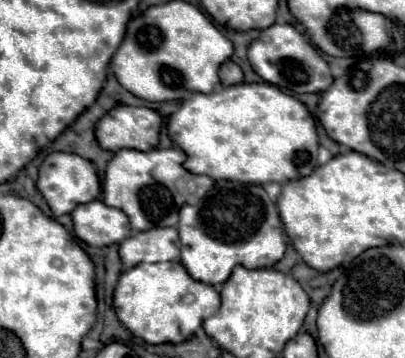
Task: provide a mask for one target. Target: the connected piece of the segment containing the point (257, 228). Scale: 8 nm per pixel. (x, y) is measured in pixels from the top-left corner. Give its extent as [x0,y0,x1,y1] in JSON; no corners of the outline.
[179,181,285,283]

